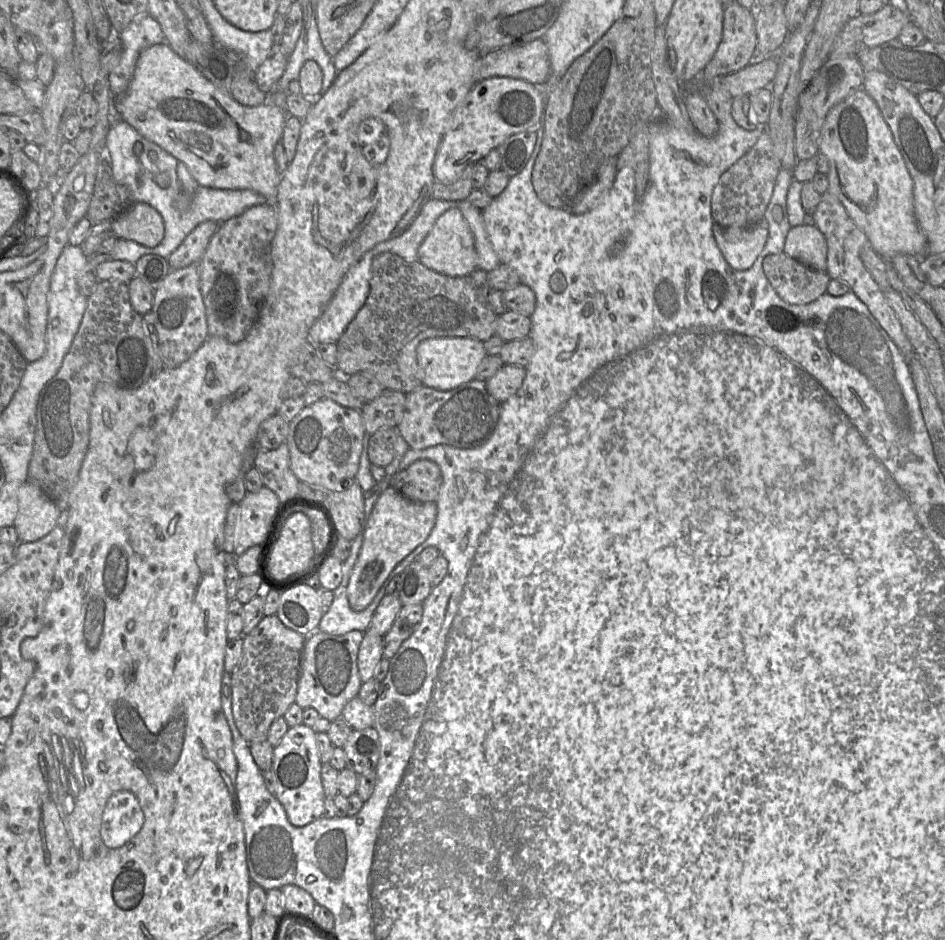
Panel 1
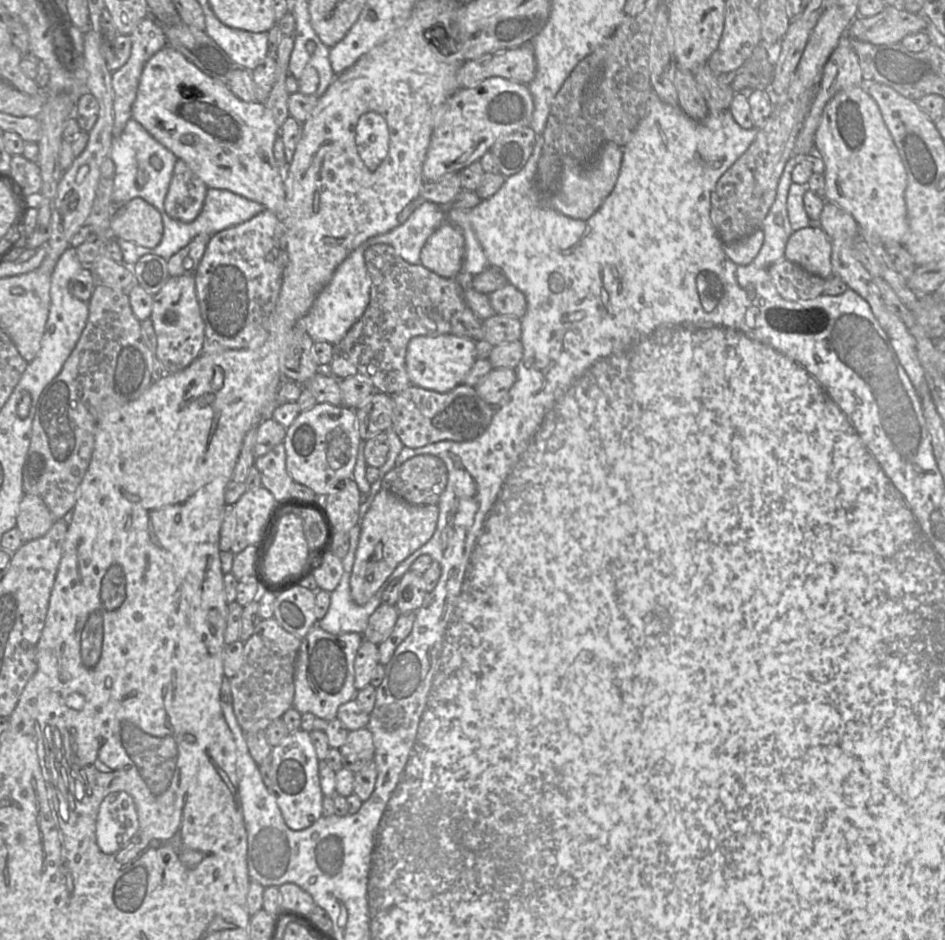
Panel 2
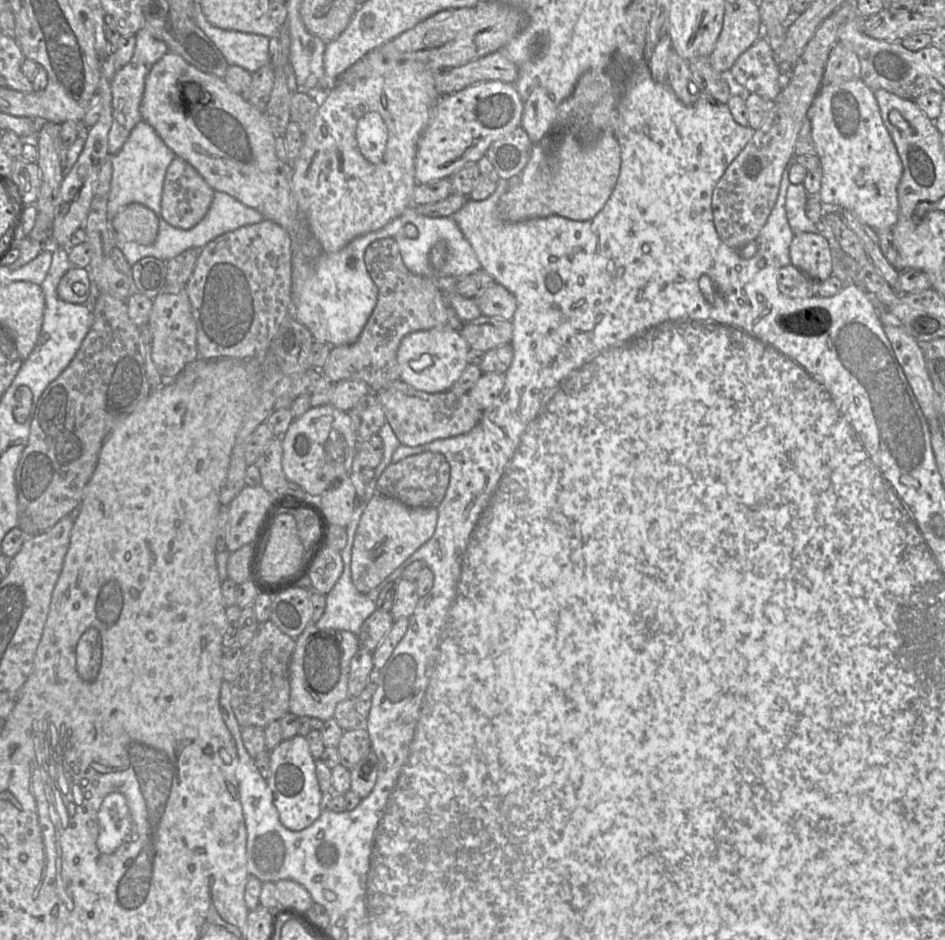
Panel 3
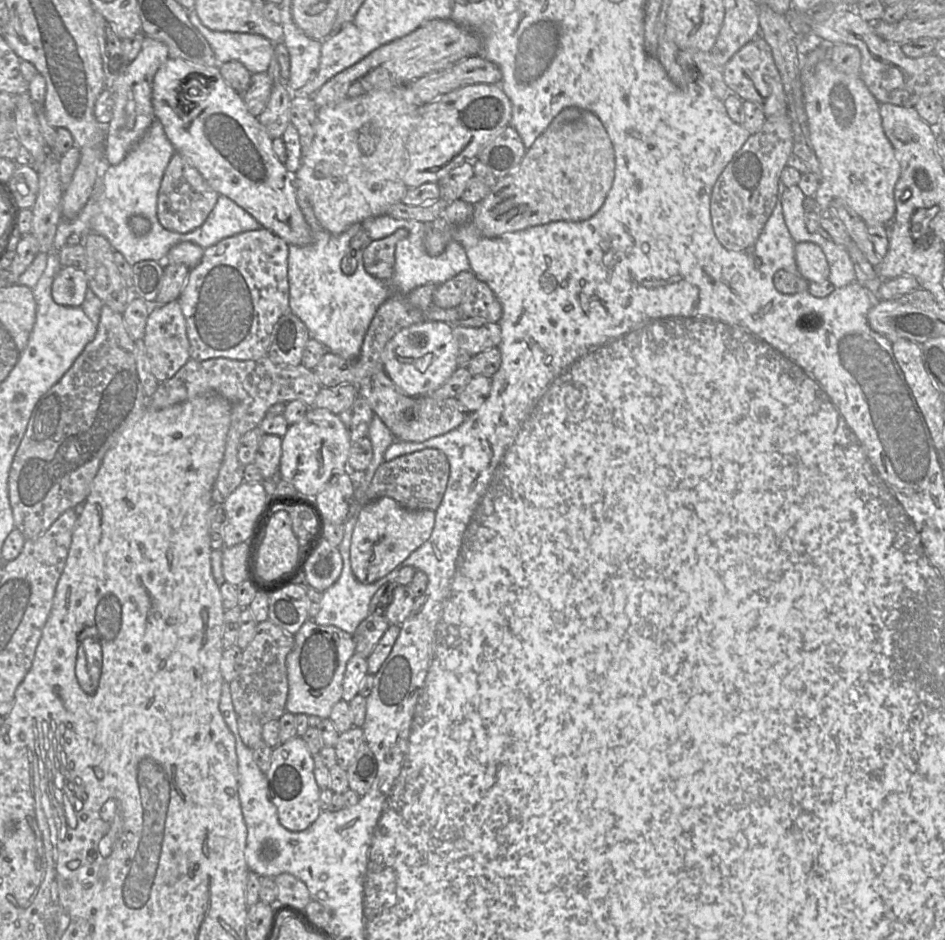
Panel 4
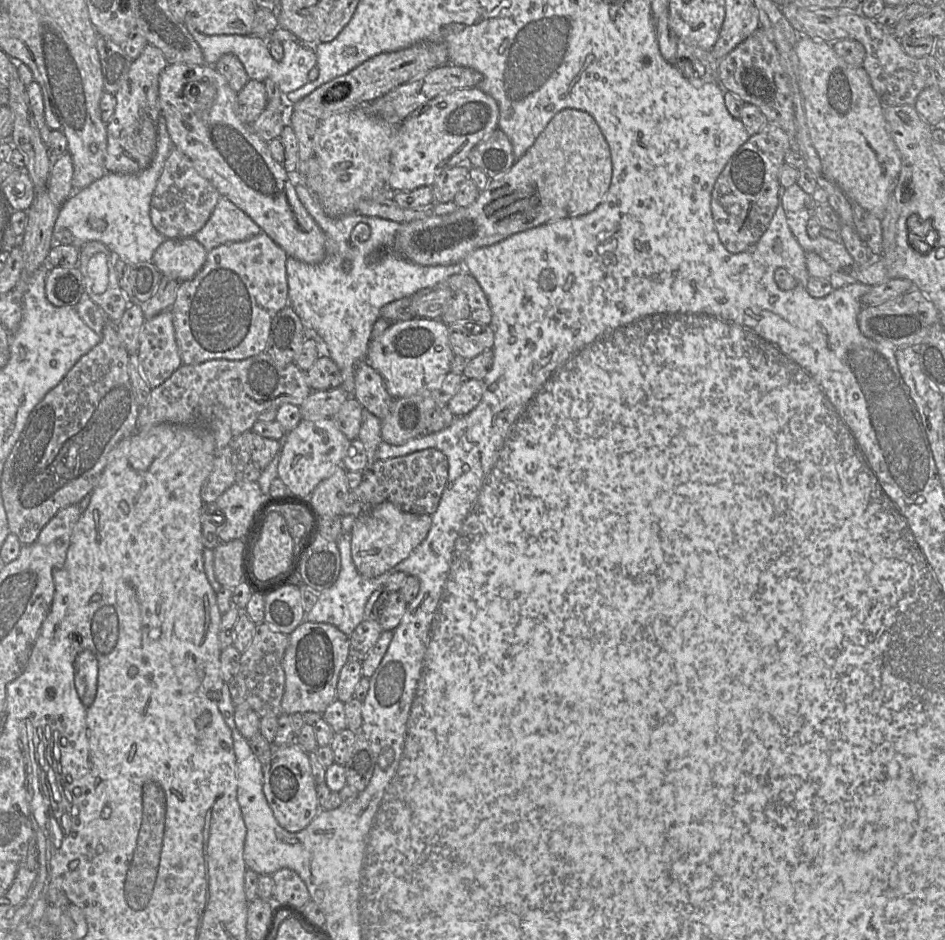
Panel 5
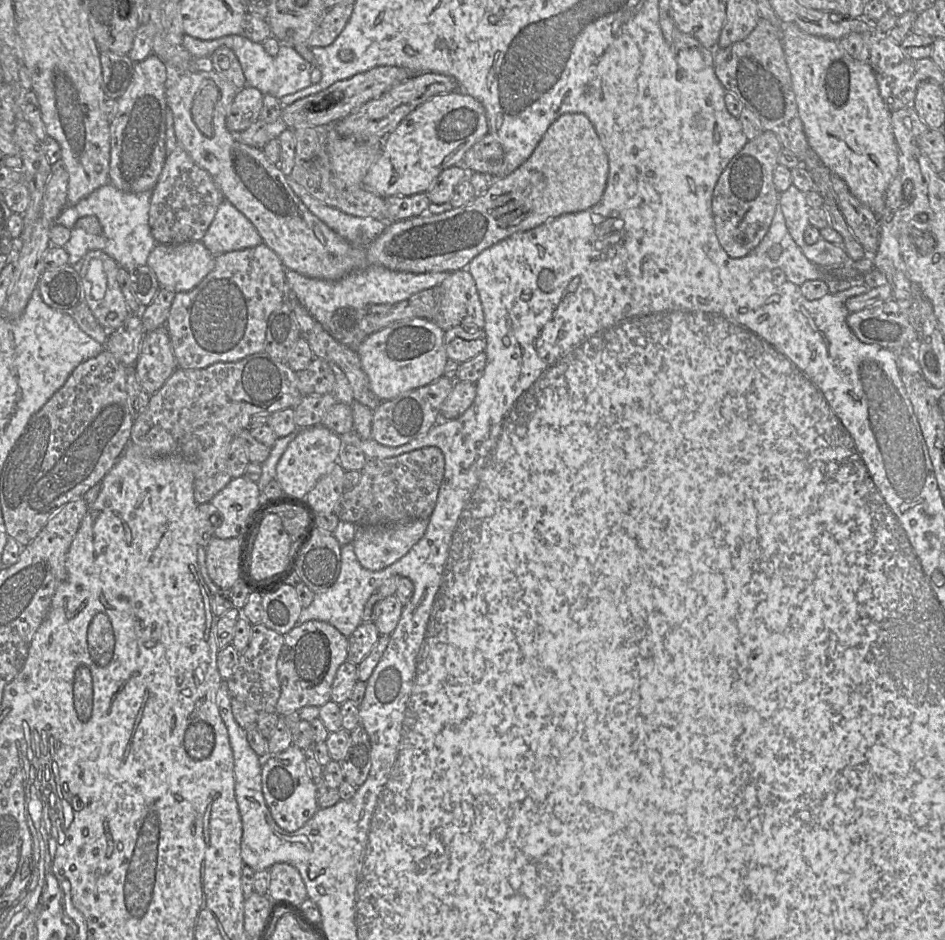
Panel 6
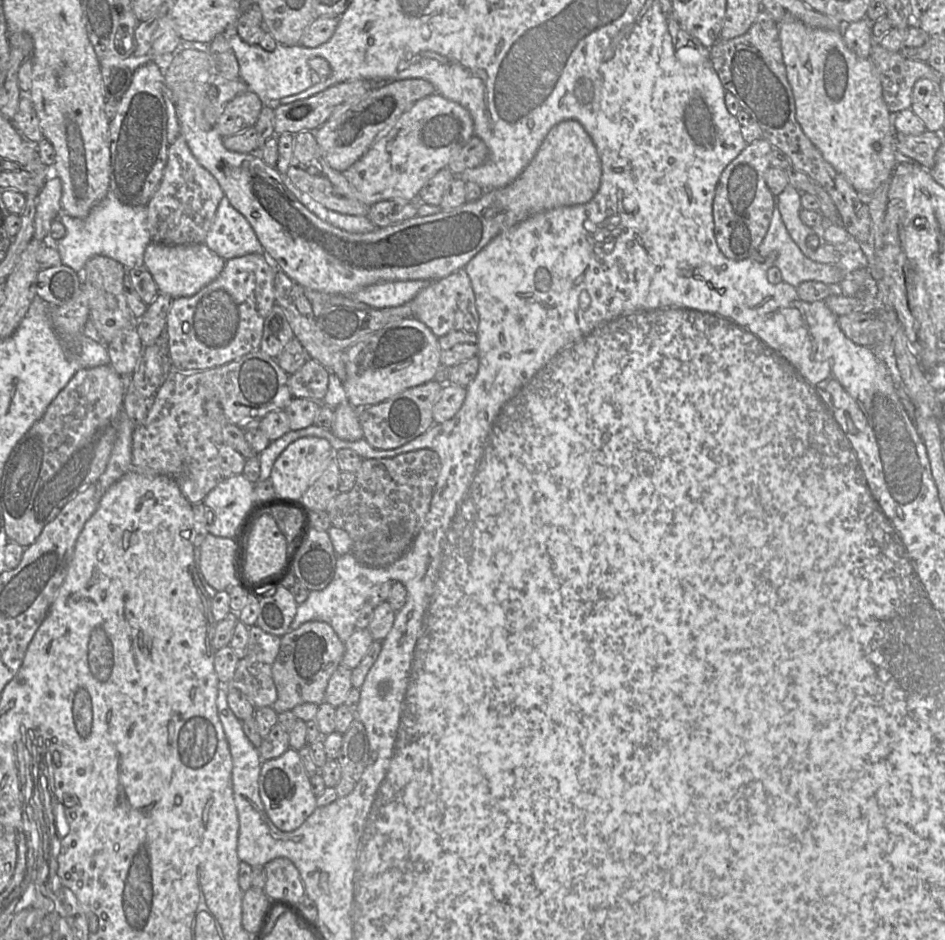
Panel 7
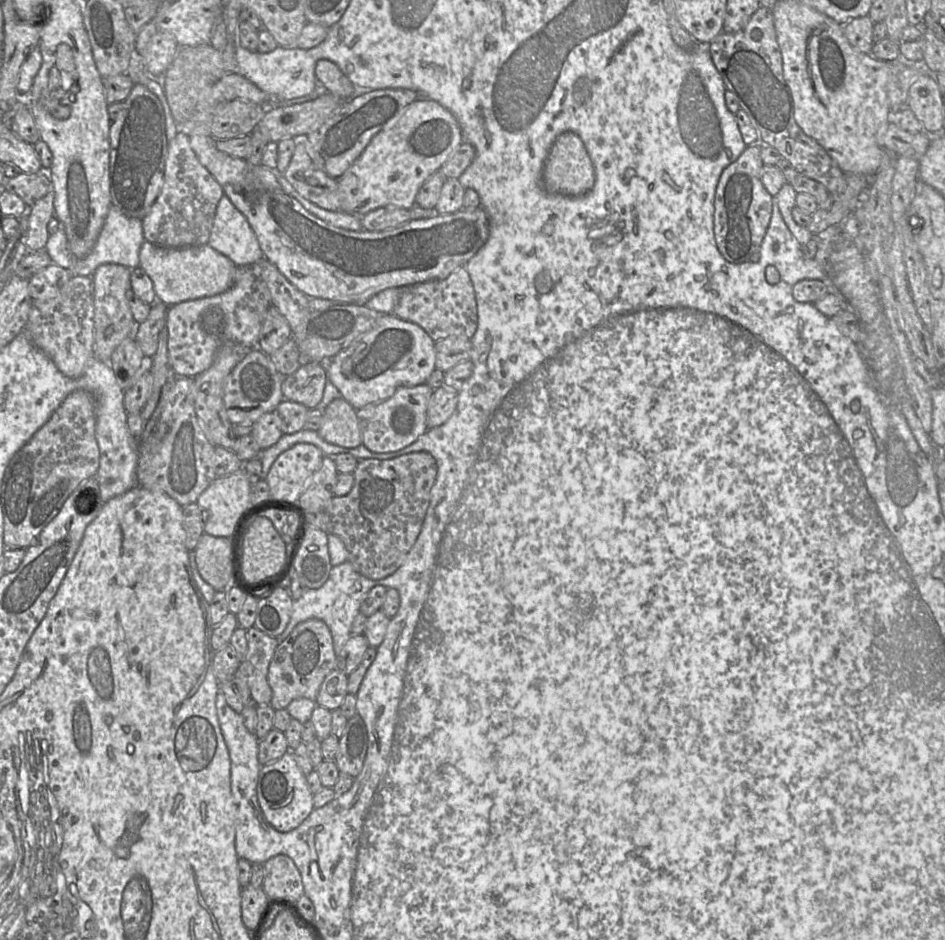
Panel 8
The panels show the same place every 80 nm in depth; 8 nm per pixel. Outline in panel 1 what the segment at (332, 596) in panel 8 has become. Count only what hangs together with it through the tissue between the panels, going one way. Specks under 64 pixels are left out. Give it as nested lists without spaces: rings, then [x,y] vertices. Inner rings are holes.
[[[377,484],[375,492],[365,492],[365,514],[361,523],[361,530],[351,542],[349,557],[342,563],[342,580],[340,585],[333,591],[332,604],[320,620],[318,629],[322,632],[331,635],[343,635],[352,630],[365,632],[370,626],[376,608],[384,597],[384,594],[378,591],[373,601],[363,611],[352,610],[347,597],[348,583],[362,546],[367,520],[375,502],[383,491],[378,490]]]

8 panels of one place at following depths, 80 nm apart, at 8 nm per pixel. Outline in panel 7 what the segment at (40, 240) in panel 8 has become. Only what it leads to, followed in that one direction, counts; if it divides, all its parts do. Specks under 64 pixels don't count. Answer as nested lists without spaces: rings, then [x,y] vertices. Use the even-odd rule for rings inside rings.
[[[51,173],[37,197],[33,235],[35,239],[49,241],[51,225],[62,213],[61,197],[61,180]]]

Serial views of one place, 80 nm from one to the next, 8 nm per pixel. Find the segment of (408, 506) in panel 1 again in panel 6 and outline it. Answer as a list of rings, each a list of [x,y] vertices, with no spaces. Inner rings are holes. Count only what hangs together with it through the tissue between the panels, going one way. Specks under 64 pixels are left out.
[[[417,519],[382,526],[357,526],[352,542],[359,563],[367,570],[380,571],[405,556],[422,538],[428,520]]]

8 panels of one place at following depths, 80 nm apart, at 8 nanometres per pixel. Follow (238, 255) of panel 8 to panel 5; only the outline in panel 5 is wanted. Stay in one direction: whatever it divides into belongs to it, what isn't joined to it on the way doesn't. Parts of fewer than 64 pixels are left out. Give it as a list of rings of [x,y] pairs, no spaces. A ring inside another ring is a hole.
[[[221,197],[206,224],[193,238],[209,252],[220,245],[244,241],[261,232],[243,210]]]

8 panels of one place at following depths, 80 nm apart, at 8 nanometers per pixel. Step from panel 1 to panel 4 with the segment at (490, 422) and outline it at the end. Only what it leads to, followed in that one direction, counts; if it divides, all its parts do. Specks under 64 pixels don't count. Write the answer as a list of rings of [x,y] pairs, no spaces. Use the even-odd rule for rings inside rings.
[[[380,371],[358,385],[359,395],[370,404],[374,413],[386,424],[395,440],[423,442],[459,427],[468,414],[456,397],[435,399],[429,395],[411,397]]]

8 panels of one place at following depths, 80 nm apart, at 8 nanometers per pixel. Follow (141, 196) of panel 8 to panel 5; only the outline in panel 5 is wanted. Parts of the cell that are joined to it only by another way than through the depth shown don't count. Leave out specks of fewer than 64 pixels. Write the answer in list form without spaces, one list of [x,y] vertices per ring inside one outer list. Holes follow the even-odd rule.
[[[150,43],[146,45],[140,56],[132,61],[124,85],[115,94],[115,111],[107,124],[105,166],[108,172],[137,174],[150,165],[156,153],[158,119],[161,115],[159,77],[167,65],[163,52]]]

